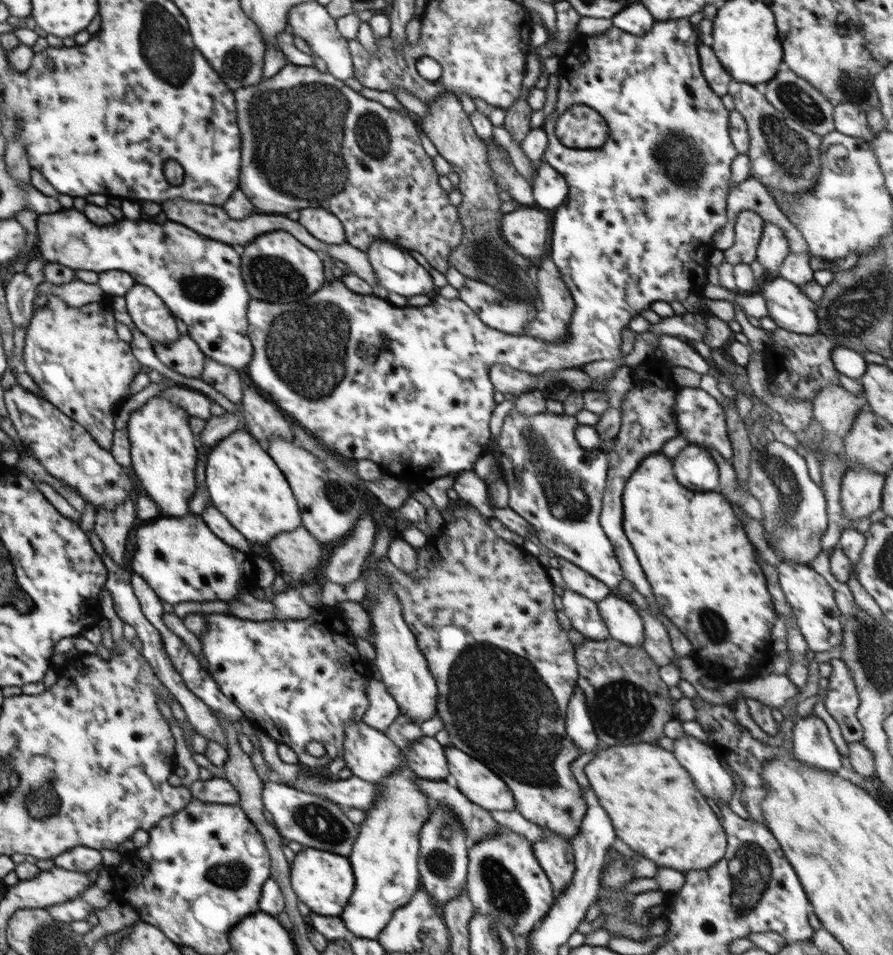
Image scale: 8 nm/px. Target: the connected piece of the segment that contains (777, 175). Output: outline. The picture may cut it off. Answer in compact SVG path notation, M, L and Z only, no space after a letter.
M732 79L727 94L732 96L734 108L742 114L749 132L749 168L766 188L782 189L787 194L801 195L818 180L821 169L821 136L804 128L778 112L767 98L752 84Z

